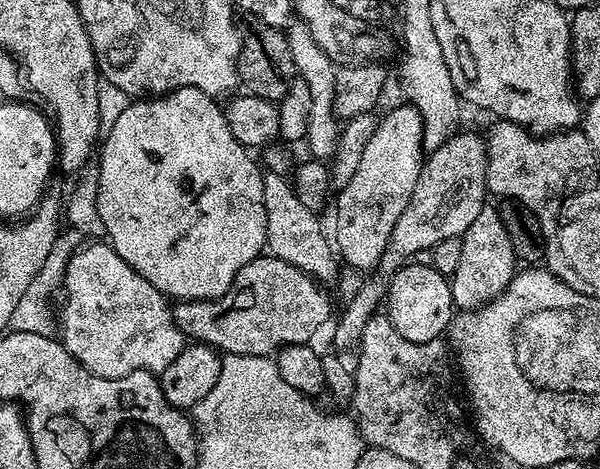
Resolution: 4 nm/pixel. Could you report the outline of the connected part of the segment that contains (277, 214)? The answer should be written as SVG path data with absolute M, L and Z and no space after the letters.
M264 174L263 204L267 222L266 250L270 254L276 255L281 261L289 261L289 265L301 269L316 281L331 279L338 273L340 264L337 262L337 255L328 232L326 235L319 224L320 216L301 205L294 186L287 177Z

